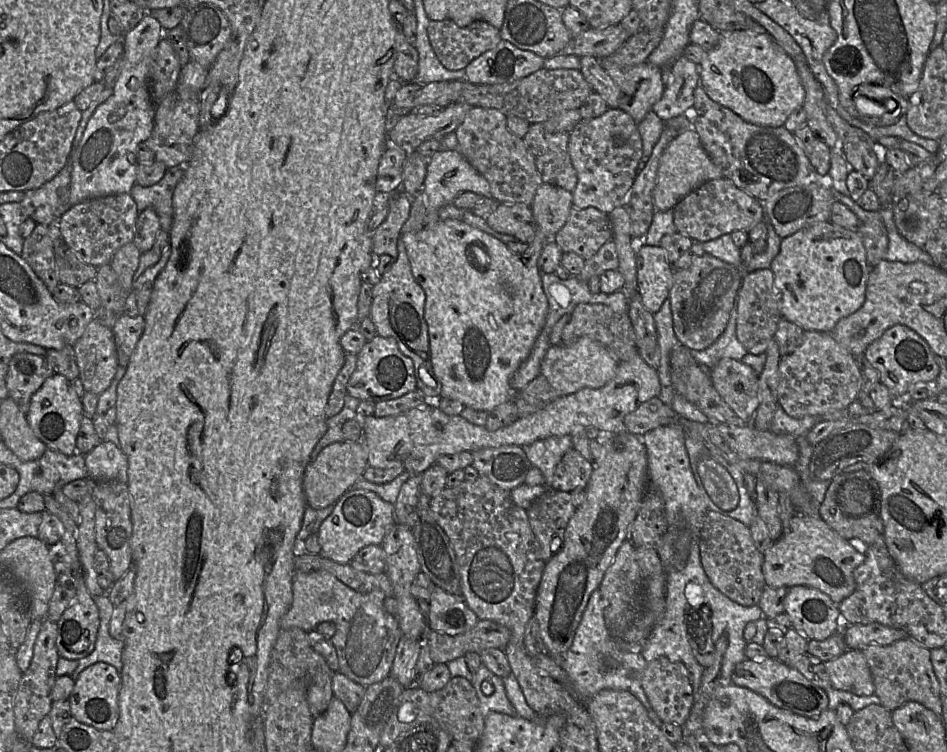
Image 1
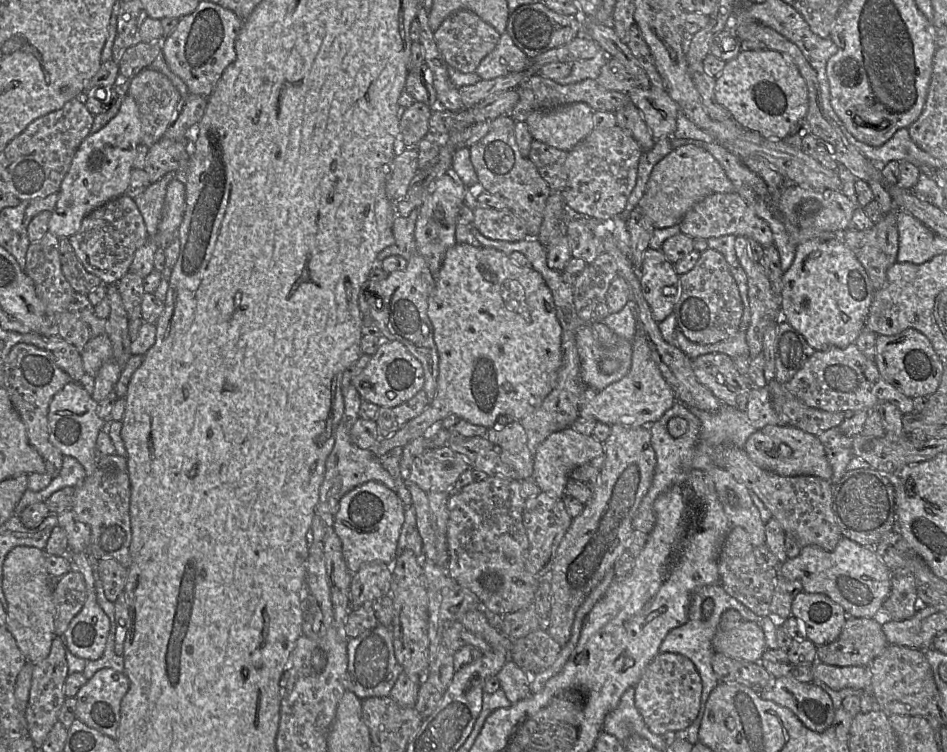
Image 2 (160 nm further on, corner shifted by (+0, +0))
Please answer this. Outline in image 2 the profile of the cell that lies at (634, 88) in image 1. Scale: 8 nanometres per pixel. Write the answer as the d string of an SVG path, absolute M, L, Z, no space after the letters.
M636 87L627 94L640 110L654 140L662 137L673 137L679 107L665 89Z

